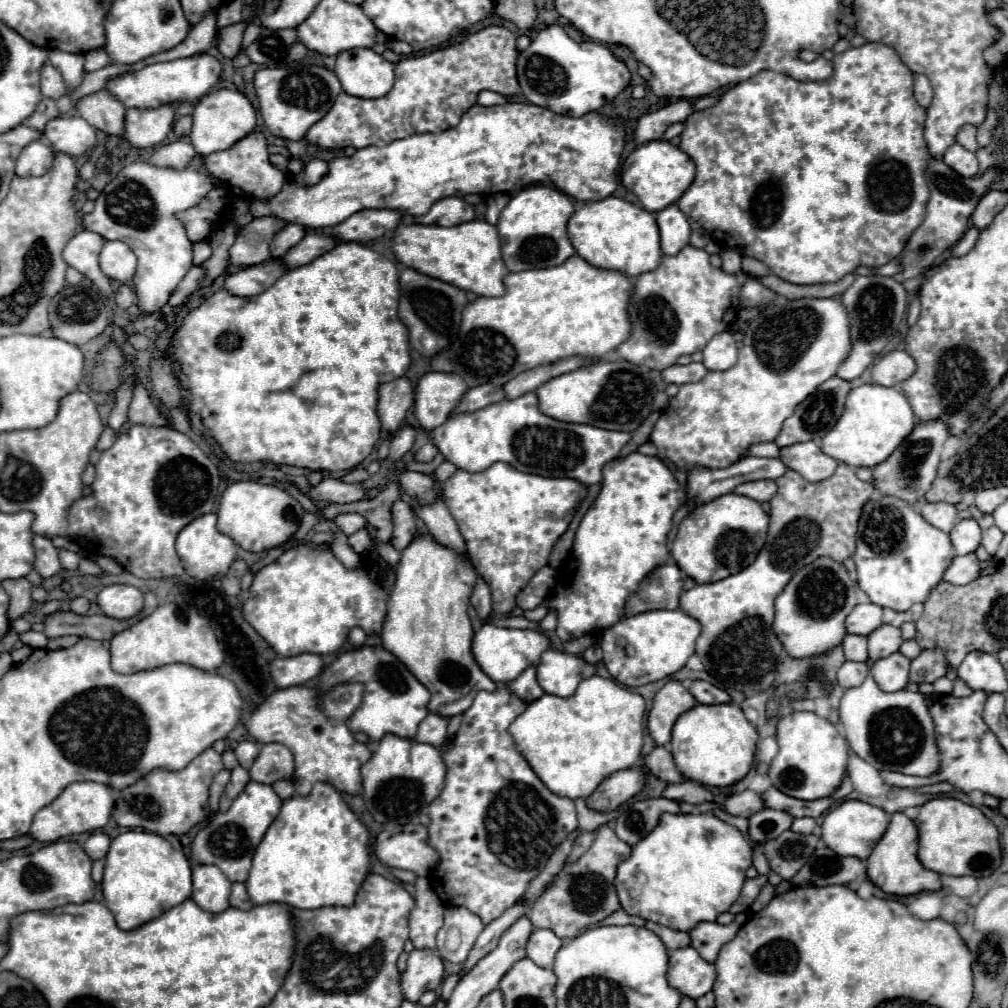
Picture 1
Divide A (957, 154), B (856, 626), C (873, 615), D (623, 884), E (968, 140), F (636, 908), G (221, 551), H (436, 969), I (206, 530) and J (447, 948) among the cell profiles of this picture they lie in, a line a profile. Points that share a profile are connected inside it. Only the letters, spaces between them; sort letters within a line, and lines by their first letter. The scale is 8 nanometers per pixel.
A
B C
D F
E
G I
H
J

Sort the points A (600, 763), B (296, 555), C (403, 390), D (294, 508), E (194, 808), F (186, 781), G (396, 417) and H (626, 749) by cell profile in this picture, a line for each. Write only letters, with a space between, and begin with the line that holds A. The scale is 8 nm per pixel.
A H
B
C G
D
E F

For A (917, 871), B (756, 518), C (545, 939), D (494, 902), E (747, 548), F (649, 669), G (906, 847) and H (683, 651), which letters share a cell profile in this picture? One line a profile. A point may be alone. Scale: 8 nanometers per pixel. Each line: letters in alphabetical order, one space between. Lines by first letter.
A G
B E
C
D
F H

